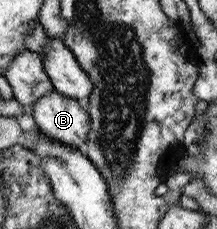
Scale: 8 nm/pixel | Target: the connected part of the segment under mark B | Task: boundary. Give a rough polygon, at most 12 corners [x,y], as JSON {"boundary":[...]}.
{"boundary":[[52,88],[32,106],[42,135],[84,152],[90,120]]}

